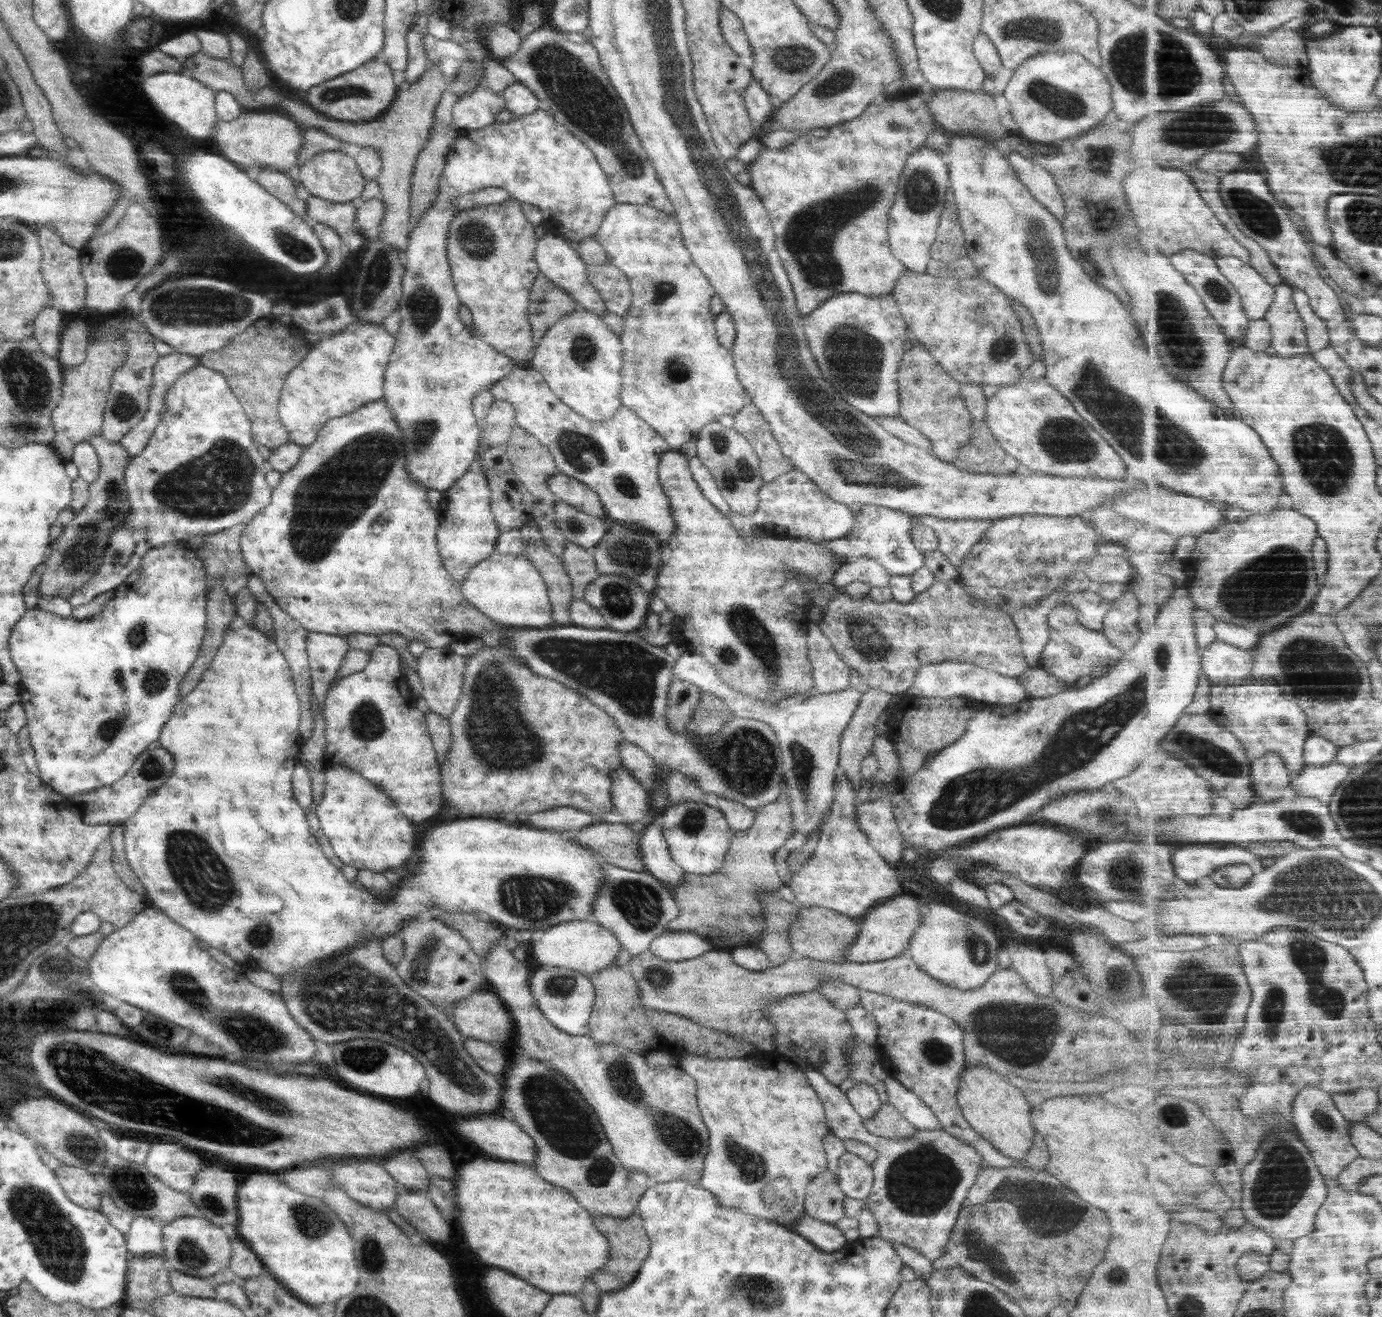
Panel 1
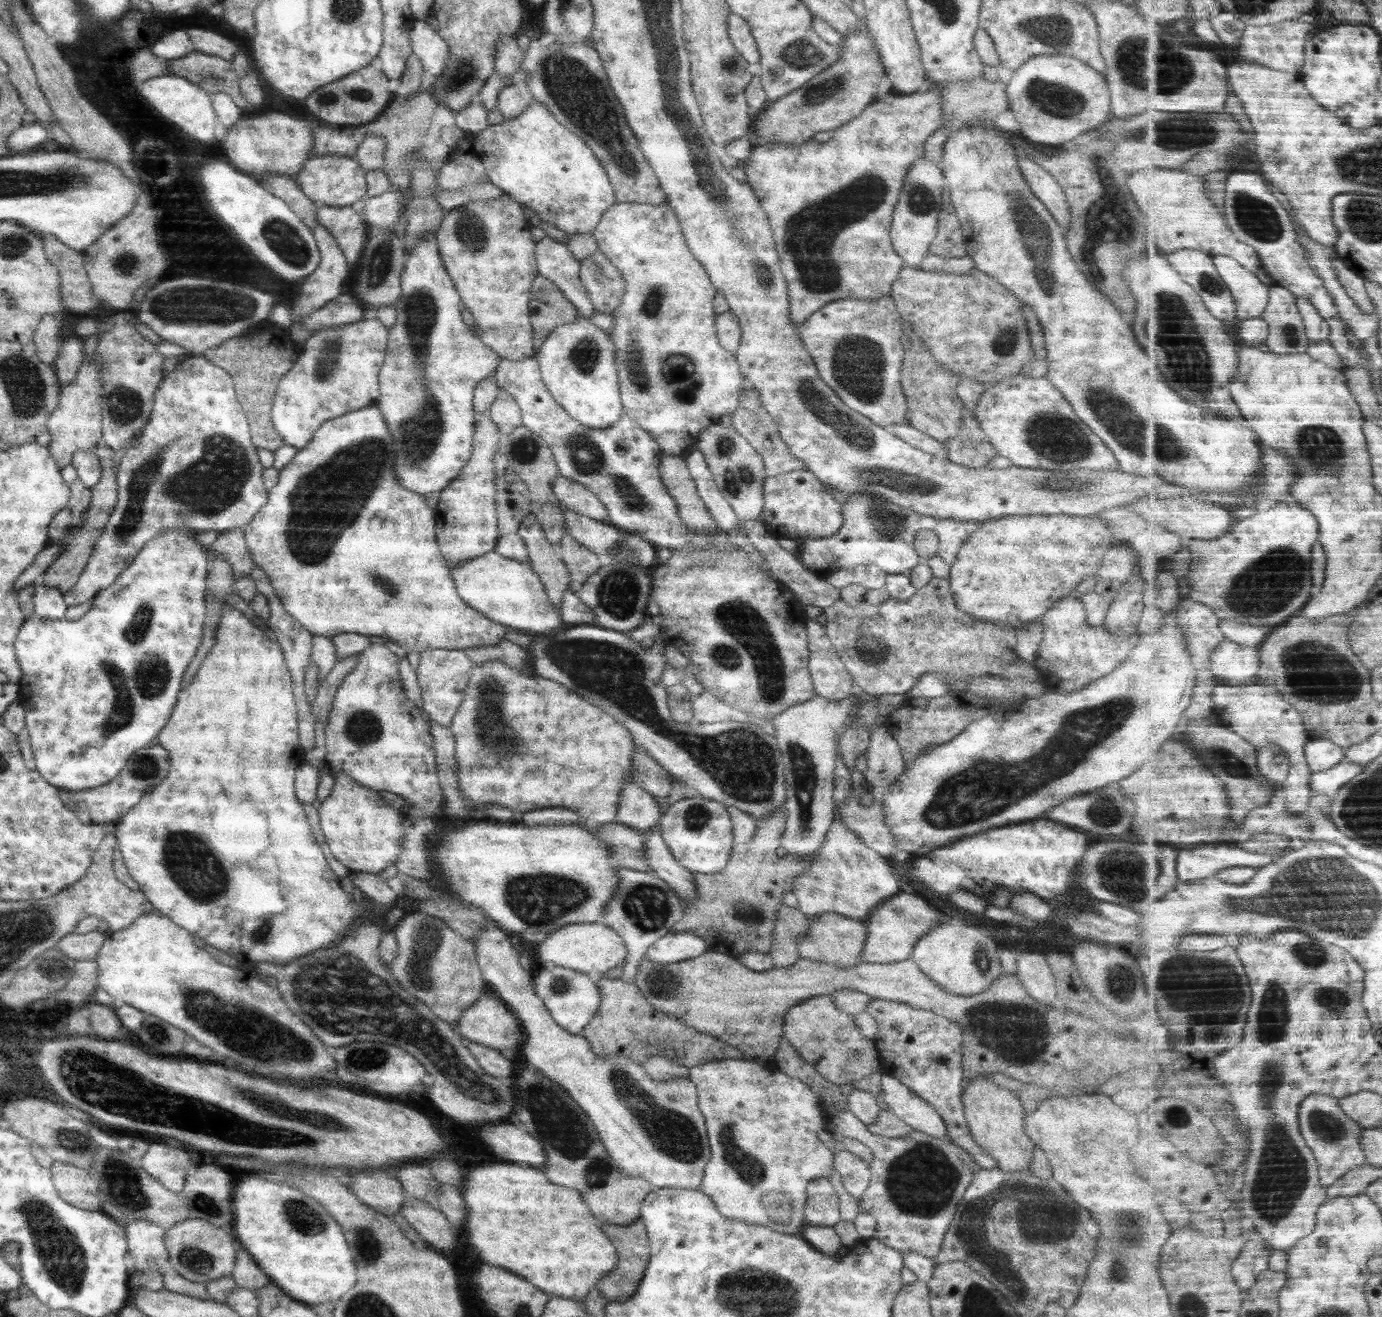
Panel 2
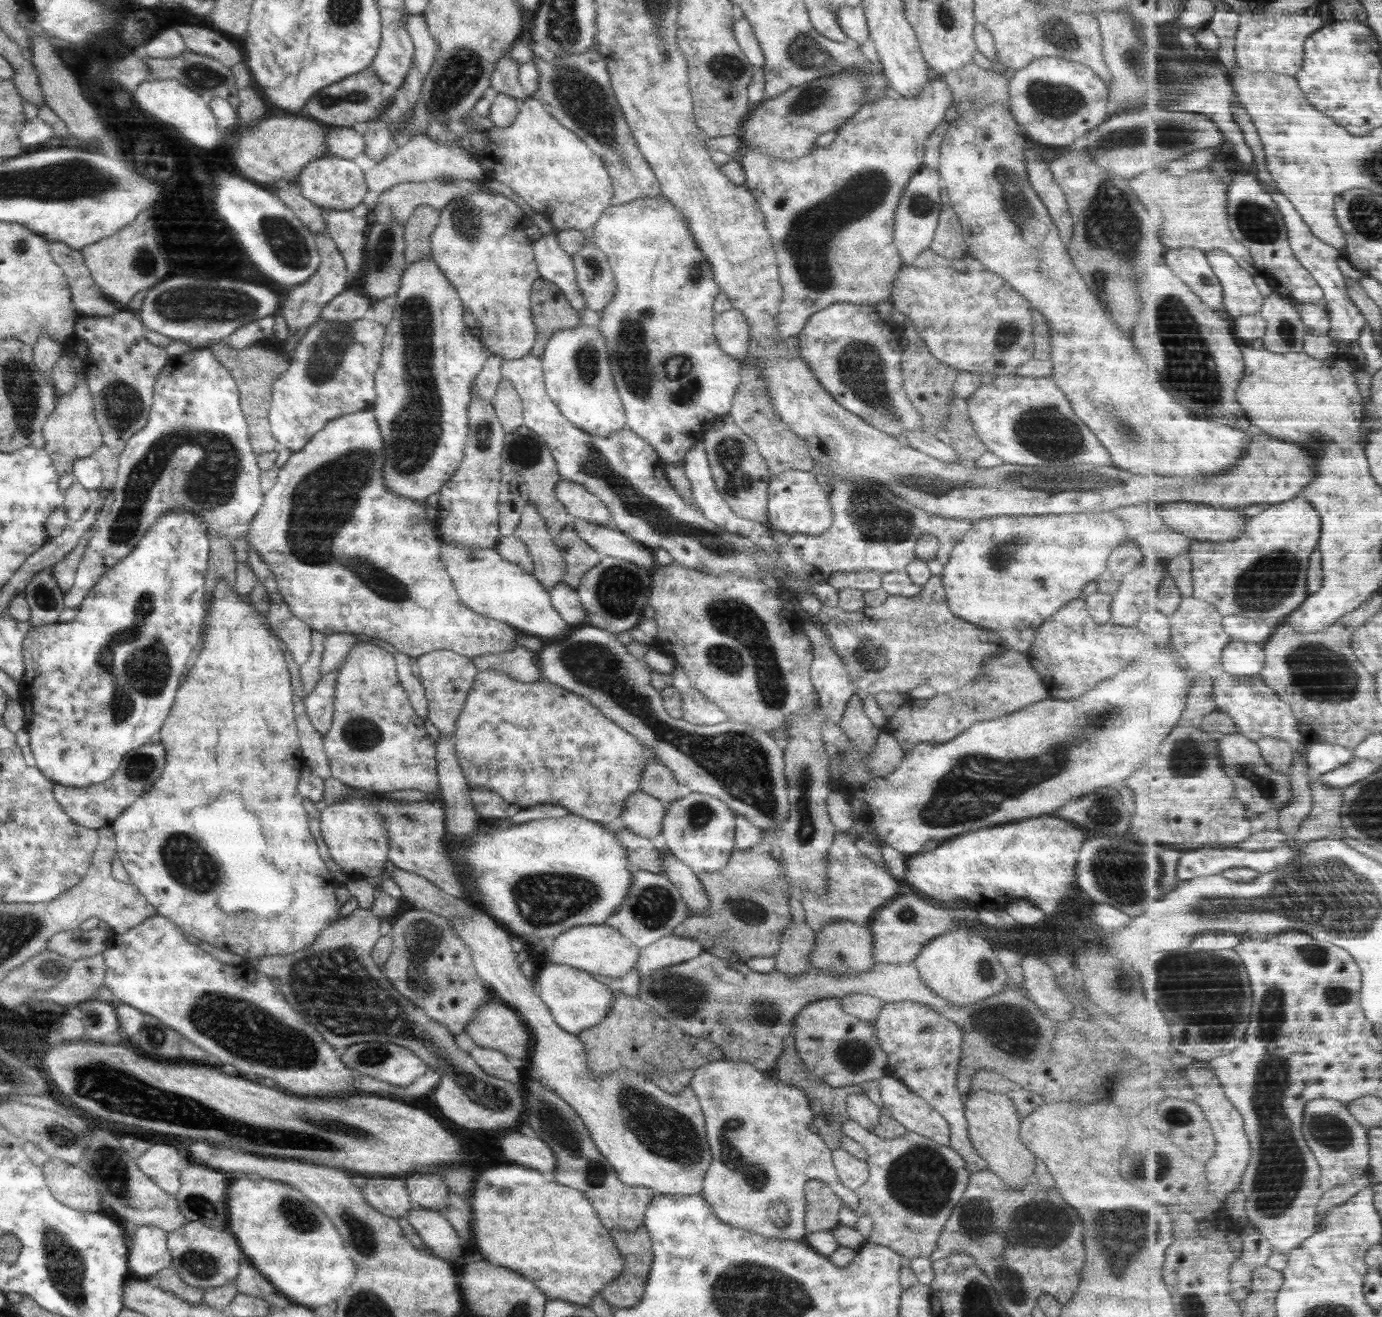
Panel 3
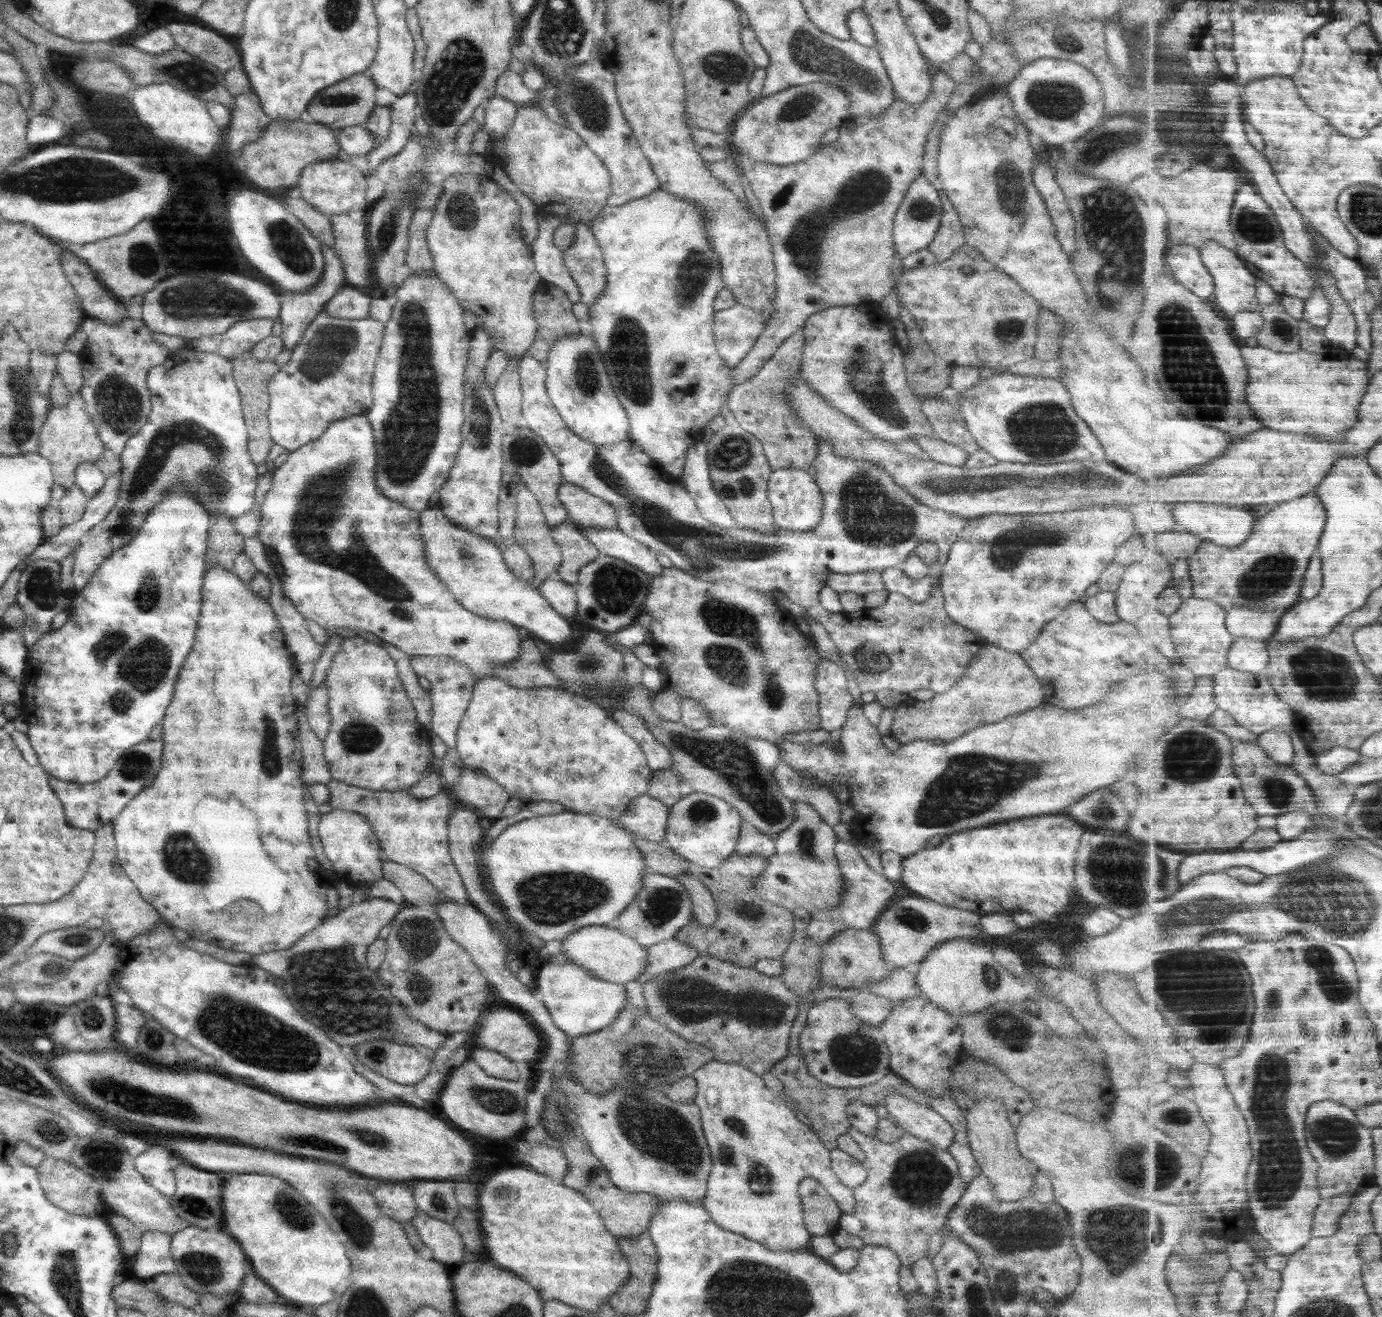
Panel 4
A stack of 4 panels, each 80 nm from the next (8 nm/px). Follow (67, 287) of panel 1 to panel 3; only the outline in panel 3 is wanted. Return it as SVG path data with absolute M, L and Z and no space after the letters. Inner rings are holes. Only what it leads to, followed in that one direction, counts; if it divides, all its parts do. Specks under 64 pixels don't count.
M59 240L49 241L47 247L52 258L65 272L72 304L81 316L110 317L123 310L98 290L79 250Z

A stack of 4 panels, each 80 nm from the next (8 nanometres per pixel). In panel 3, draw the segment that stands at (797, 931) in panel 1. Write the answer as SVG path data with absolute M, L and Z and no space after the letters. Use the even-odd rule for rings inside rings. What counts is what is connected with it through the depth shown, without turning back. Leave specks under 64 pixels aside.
M836 921L822 927L815 933L815 945L811 952L810 964L816 969L837 975L855 975L876 964L873 959L873 934L868 926L850 921Z

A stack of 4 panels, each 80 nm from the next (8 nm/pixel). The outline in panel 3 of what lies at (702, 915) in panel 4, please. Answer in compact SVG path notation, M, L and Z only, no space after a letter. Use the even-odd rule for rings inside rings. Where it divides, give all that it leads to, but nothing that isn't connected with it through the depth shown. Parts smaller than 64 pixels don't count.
M660 849L663 874L680 892L690 911L701 913L710 905L705 888L690 867L680 862L668 849Z

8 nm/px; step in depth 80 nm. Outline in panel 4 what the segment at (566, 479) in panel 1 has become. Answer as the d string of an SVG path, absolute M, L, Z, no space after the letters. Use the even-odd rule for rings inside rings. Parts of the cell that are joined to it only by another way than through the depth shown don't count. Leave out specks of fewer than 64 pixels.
M562 483L557 491L570 522L579 528L617 528L617 514L609 502L572 483Z

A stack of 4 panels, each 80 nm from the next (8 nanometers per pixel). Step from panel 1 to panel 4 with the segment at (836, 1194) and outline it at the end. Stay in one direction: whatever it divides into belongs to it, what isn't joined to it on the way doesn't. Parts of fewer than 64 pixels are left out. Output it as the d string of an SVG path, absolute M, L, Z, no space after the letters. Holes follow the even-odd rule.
M806 1177L798 1189L805 1229L816 1236L833 1236L838 1230L841 1210L833 1196L816 1179Z

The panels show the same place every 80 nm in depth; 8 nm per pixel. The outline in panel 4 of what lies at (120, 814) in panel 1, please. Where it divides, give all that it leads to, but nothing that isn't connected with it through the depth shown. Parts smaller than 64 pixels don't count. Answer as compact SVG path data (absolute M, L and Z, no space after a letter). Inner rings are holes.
M148 739L124 751L112 770L94 783L76 783L49 776L48 782L63 804L68 824L89 831L98 830L118 817L127 804L144 790L146 780L154 780L161 767L163 740Z

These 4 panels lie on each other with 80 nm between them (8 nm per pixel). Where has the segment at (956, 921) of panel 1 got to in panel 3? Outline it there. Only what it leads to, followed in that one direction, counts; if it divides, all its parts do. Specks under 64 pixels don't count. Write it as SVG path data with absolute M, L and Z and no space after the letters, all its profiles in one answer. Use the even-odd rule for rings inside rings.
M966 928L935 936L920 949L912 964L932 992L959 1007L1012 988L994 948L982 936L977 936Z

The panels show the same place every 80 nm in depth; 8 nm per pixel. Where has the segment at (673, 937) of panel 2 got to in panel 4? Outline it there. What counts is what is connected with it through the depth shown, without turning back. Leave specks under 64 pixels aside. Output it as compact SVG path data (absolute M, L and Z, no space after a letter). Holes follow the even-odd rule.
M675 938L645 947L645 949L648 953L646 966L636 979L642 984L659 975L673 973L677 968L690 964L699 955L694 947L682 944Z

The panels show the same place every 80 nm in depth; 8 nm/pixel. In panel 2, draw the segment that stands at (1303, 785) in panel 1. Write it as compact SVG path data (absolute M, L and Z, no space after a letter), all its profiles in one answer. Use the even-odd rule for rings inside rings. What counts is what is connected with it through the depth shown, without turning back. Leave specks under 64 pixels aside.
M1346 760L1330 770L1316 771L1311 780L1313 793L1316 794L1317 799L1321 796L1335 798L1338 792L1340 792L1340 788L1354 780L1364 771L1364 764L1358 764L1357 762Z

